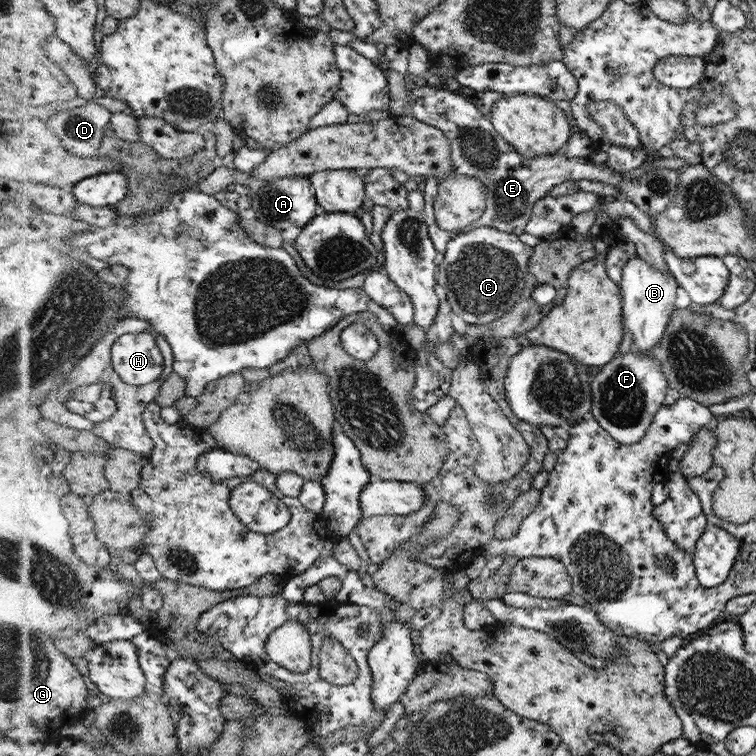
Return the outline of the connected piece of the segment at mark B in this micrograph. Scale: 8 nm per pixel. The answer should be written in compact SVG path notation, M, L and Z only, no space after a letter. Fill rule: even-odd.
M638 253L624 264L622 272L620 286L624 294L624 329L632 334L632 351L642 356L651 356L653 346L660 342L675 313L679 282L670 273L663 273L645 261Z

